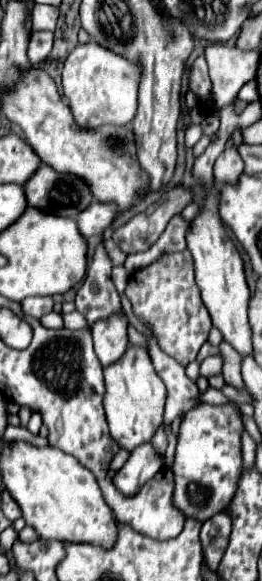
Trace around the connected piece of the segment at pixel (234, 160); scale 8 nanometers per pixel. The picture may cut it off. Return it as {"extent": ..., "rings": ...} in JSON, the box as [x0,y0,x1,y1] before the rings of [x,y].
{"extent":[215,146,243,184],"rings":[[[229,146],[223,150],[223,154],[215,160],[215,180],[217,184],[225,182],[237,182],[237,176],[243,172],[243,160],[235,146]]]}

